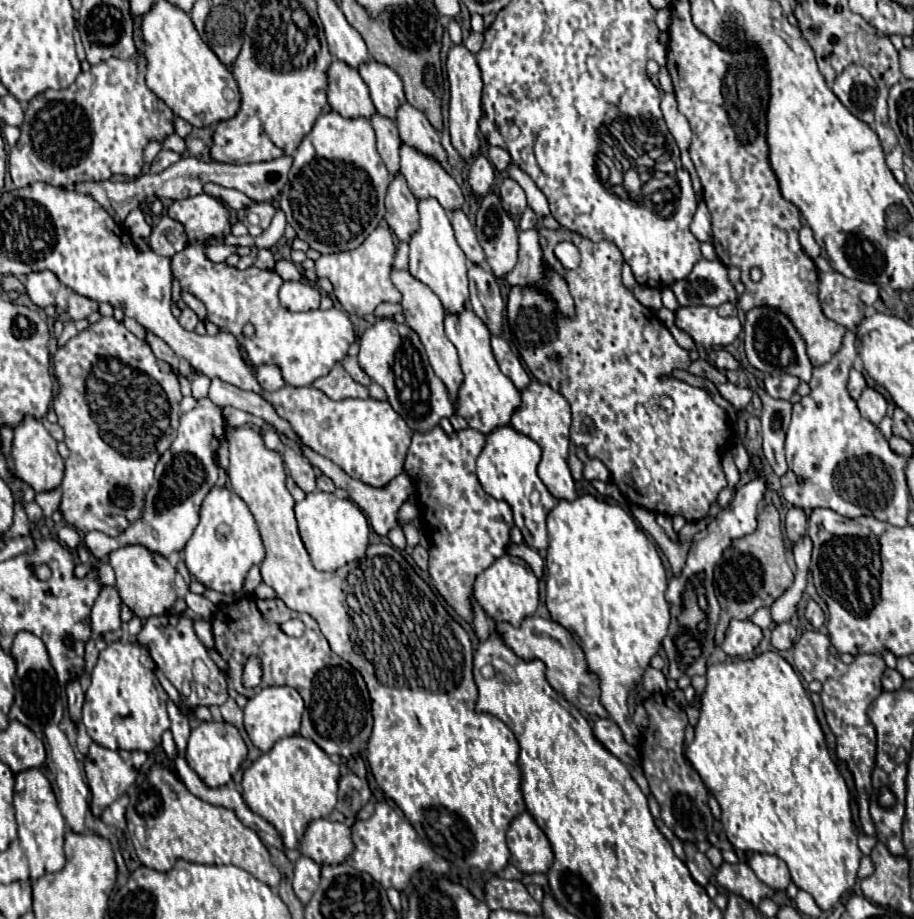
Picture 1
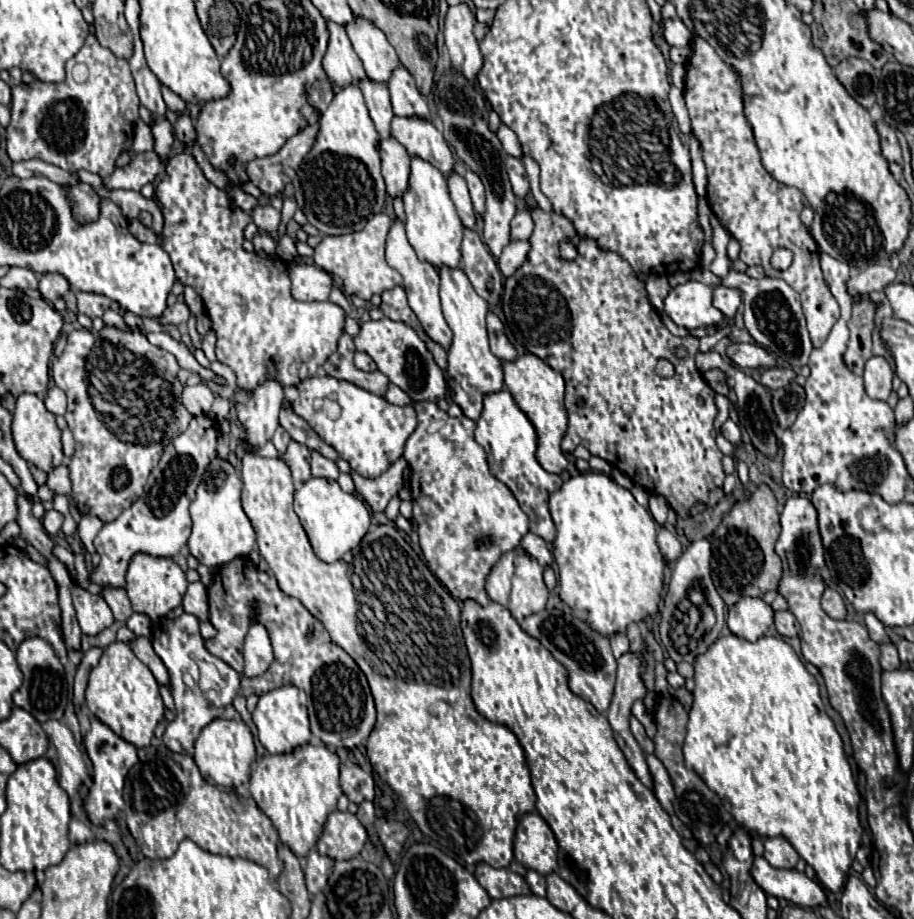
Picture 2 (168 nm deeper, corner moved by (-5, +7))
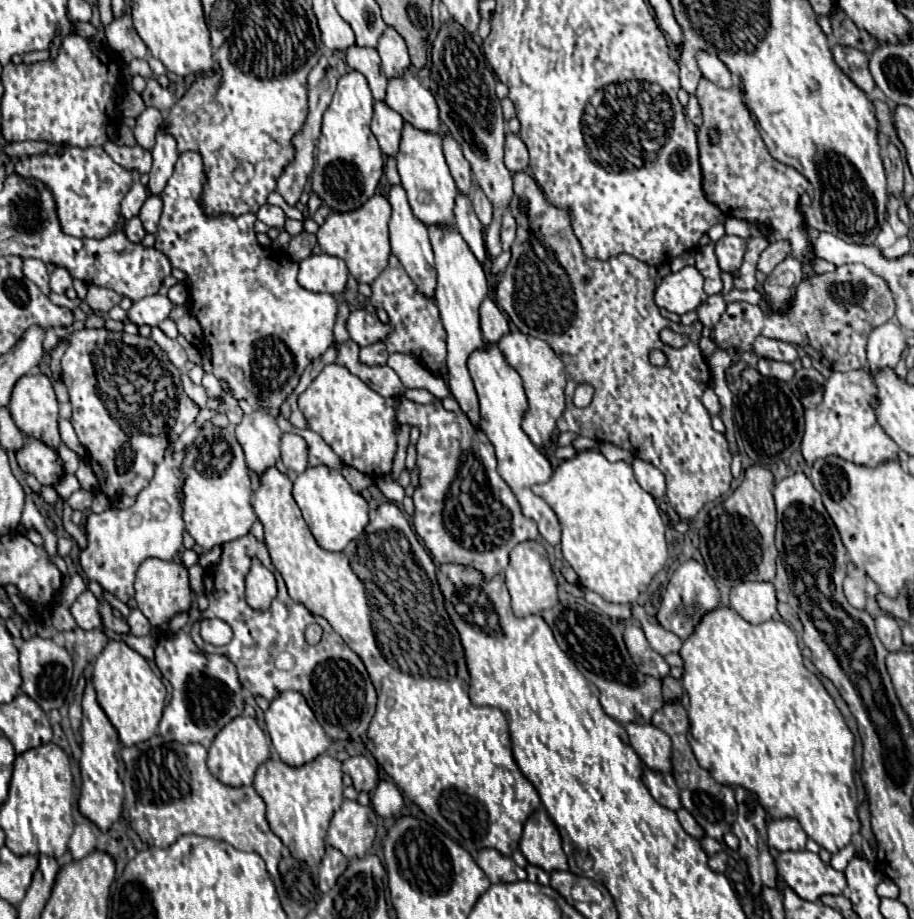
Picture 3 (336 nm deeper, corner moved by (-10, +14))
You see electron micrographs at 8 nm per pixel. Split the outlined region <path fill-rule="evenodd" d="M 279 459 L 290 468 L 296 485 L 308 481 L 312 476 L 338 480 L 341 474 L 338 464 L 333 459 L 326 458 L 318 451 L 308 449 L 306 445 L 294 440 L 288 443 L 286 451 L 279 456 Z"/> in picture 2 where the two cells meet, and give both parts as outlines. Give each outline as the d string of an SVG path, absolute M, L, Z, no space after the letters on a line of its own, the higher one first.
M294 440L288 443L286 451L284 451L282 456L279 456L279 459L284 461L290 468L293 482L295 482L296 485L308 481L308 479L313 476L311 475L310 456L311 449Z
M311 450L310 456L311 475L329 480L338 480L341 472L338 464L333 459L324 457L318 451Z

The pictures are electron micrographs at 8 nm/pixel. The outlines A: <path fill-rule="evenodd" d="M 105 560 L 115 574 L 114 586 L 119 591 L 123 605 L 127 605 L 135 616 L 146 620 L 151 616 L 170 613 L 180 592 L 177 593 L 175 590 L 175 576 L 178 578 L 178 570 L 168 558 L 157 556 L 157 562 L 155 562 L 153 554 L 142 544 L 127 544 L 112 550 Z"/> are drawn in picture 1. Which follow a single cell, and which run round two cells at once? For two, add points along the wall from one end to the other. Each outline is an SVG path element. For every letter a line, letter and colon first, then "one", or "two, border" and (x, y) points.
A: one

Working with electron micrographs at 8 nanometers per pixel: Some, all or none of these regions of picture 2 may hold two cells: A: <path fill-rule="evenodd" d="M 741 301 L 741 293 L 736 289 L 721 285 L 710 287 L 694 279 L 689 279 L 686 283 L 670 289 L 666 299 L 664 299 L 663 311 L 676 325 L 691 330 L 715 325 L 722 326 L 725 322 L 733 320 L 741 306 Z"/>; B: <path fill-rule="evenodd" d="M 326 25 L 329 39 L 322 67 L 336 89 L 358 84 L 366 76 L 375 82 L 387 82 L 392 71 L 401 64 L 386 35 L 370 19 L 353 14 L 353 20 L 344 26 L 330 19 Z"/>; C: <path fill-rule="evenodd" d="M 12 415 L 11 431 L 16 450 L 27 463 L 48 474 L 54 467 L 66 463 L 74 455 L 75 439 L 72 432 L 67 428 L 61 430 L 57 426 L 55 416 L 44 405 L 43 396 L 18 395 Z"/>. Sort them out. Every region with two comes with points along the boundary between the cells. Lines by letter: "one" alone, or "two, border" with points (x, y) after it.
A: two, border (713, 287), (711, 290), (712, 303), (729, 319)
B: two, border (344, 26), (343, 28), (350, 41), (350, 46), (362, 63), (366, 75)
C: two, border (61, 430), (60, 443), (66, 460)

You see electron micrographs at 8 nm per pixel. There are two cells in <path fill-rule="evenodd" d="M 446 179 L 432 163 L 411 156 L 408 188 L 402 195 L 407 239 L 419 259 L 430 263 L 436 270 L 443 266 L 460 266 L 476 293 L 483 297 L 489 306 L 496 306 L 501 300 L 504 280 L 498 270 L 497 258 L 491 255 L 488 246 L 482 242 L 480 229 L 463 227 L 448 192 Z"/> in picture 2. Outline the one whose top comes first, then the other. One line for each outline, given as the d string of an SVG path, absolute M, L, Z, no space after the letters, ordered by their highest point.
M411 156L408 188L402 195L406 214L405 231L410 246L422 262L430 263L436 270L443 266L459 267L462 259L460 245L463 225L448 192L446 179L447 177L432 163Z
M463 227L460 252L460 268L466 273L474 290L489 306L496 306L501 300L504 278L498 270L497 258L482 242L480 229Z

